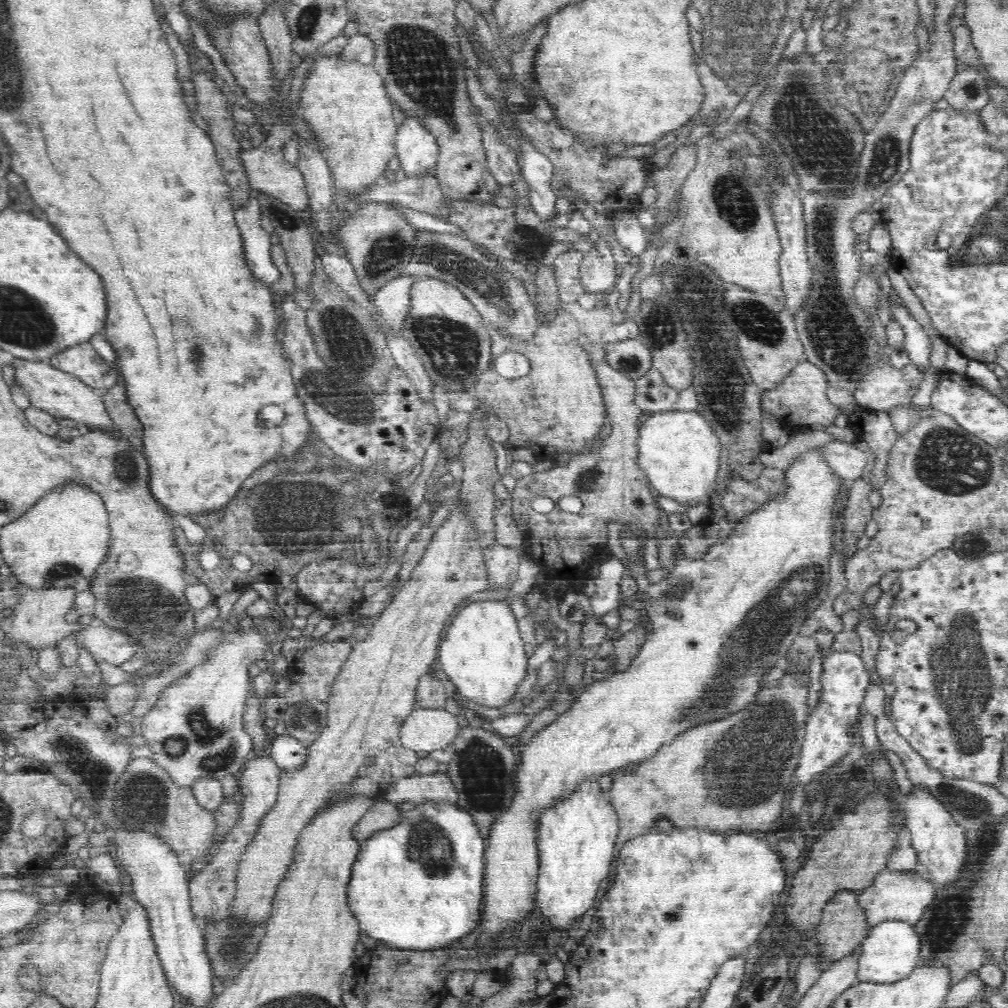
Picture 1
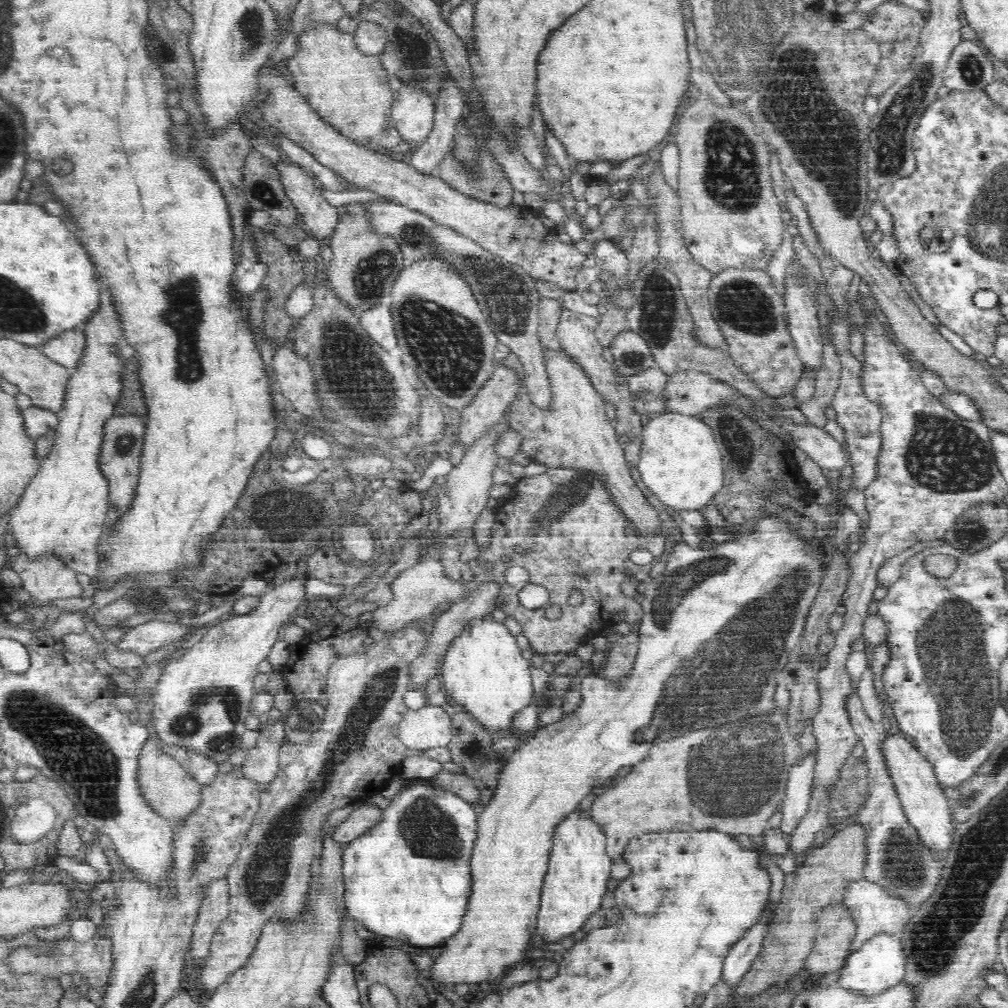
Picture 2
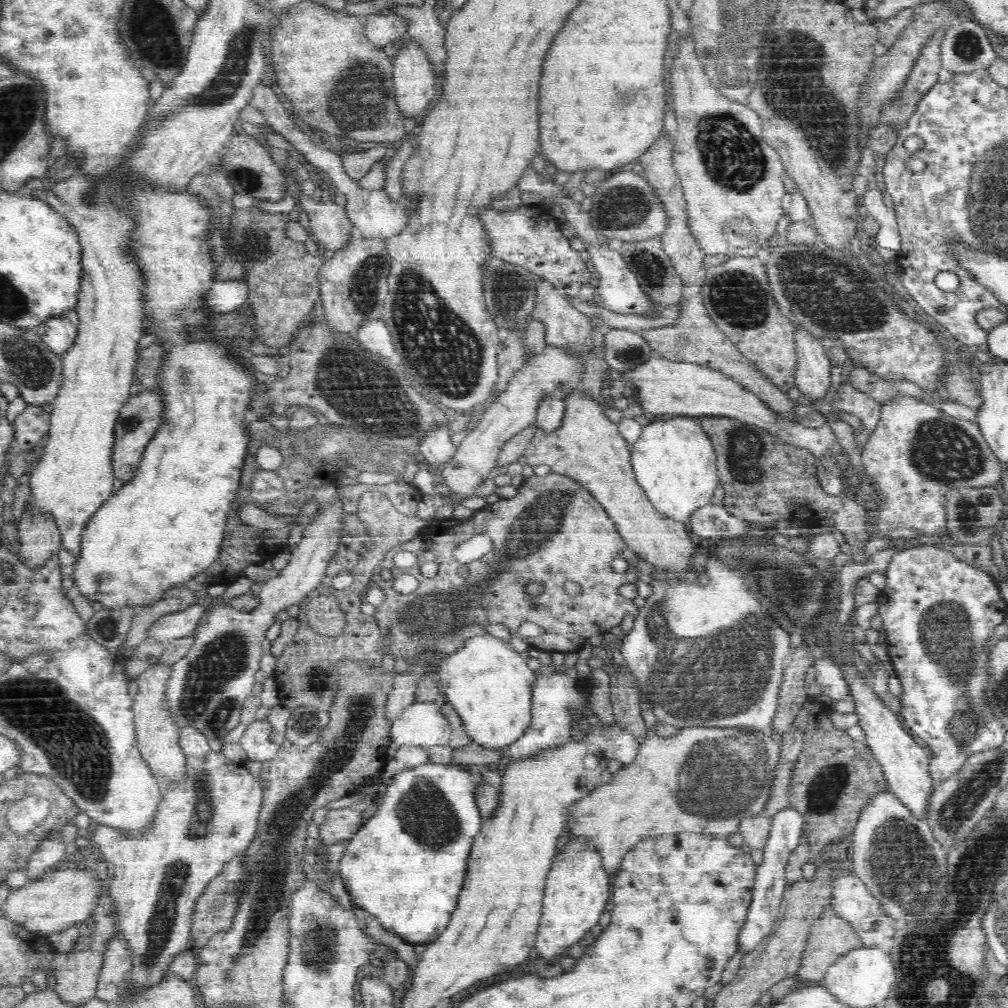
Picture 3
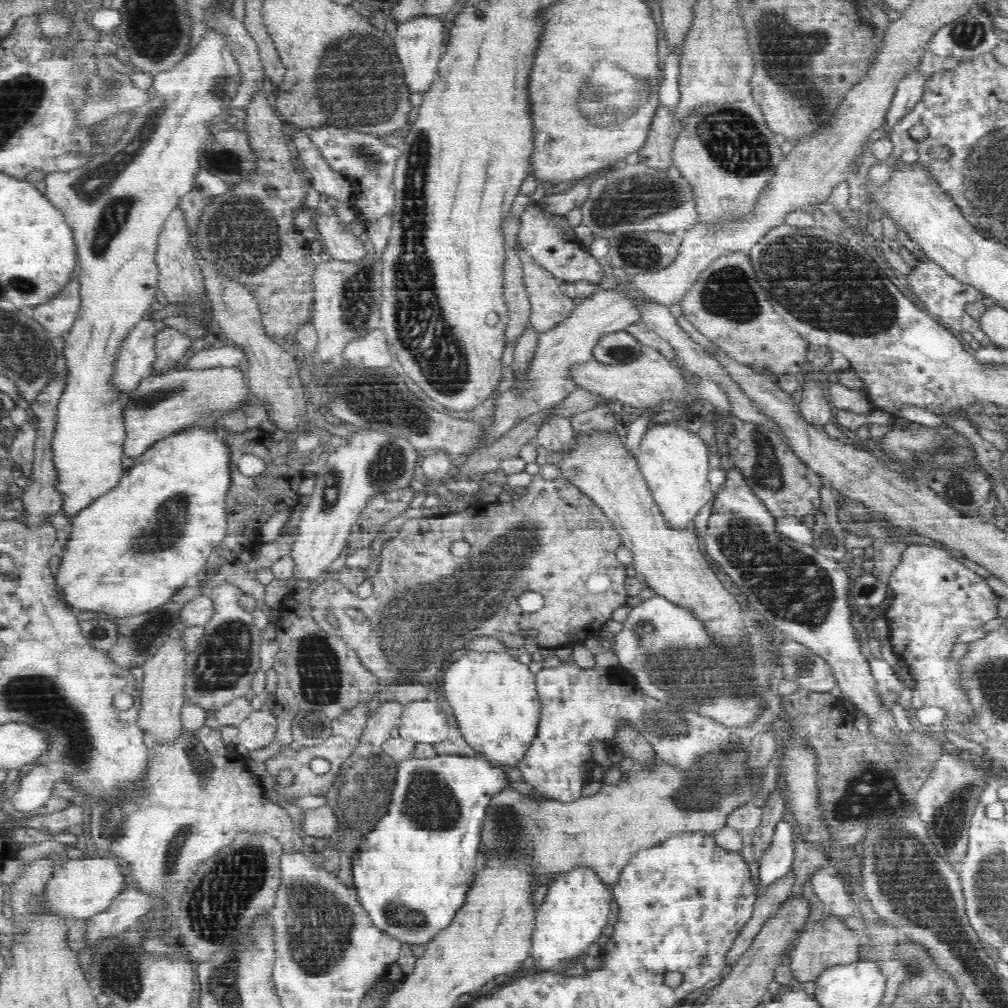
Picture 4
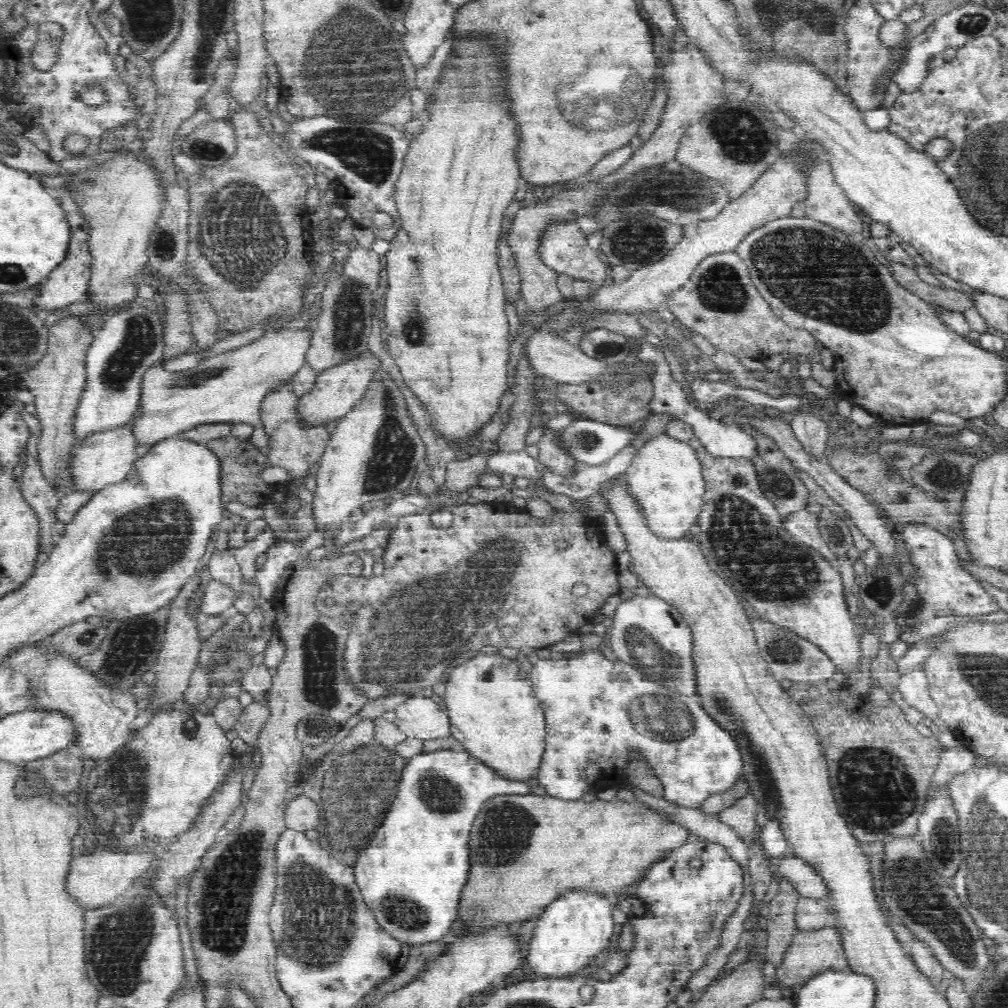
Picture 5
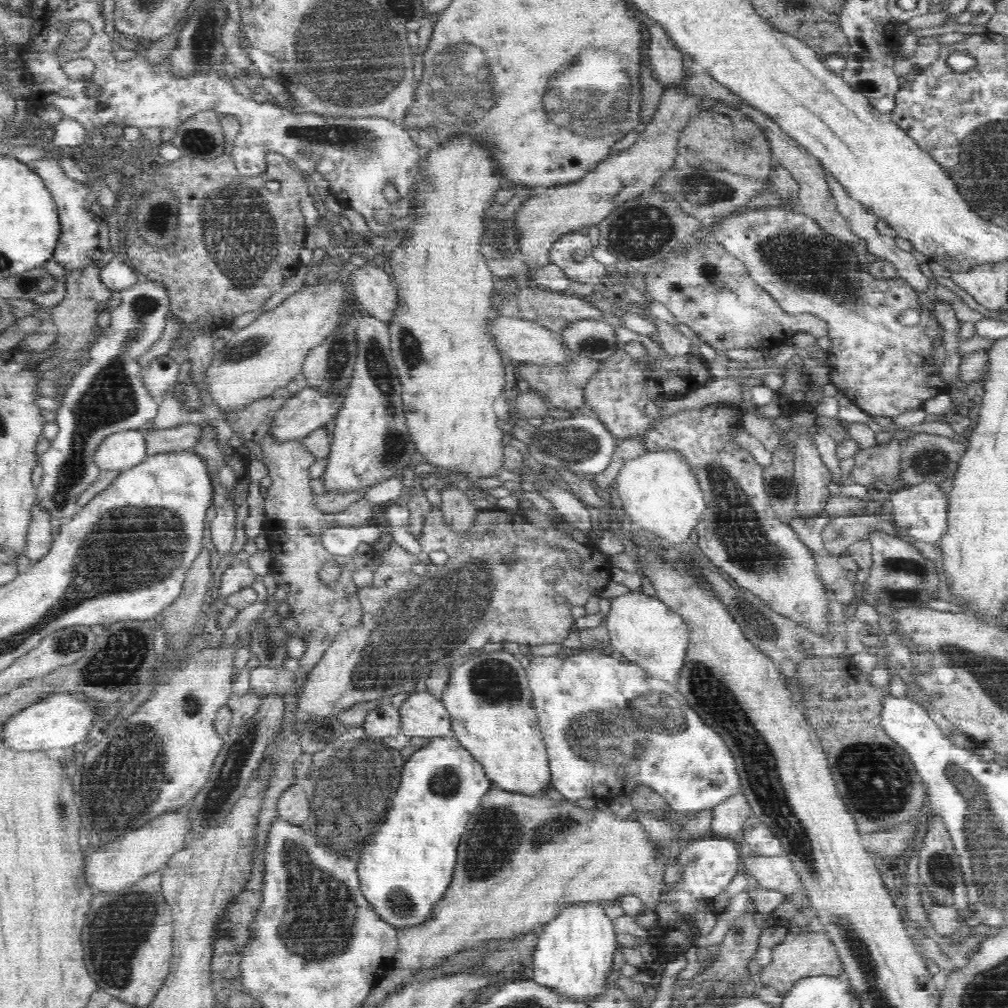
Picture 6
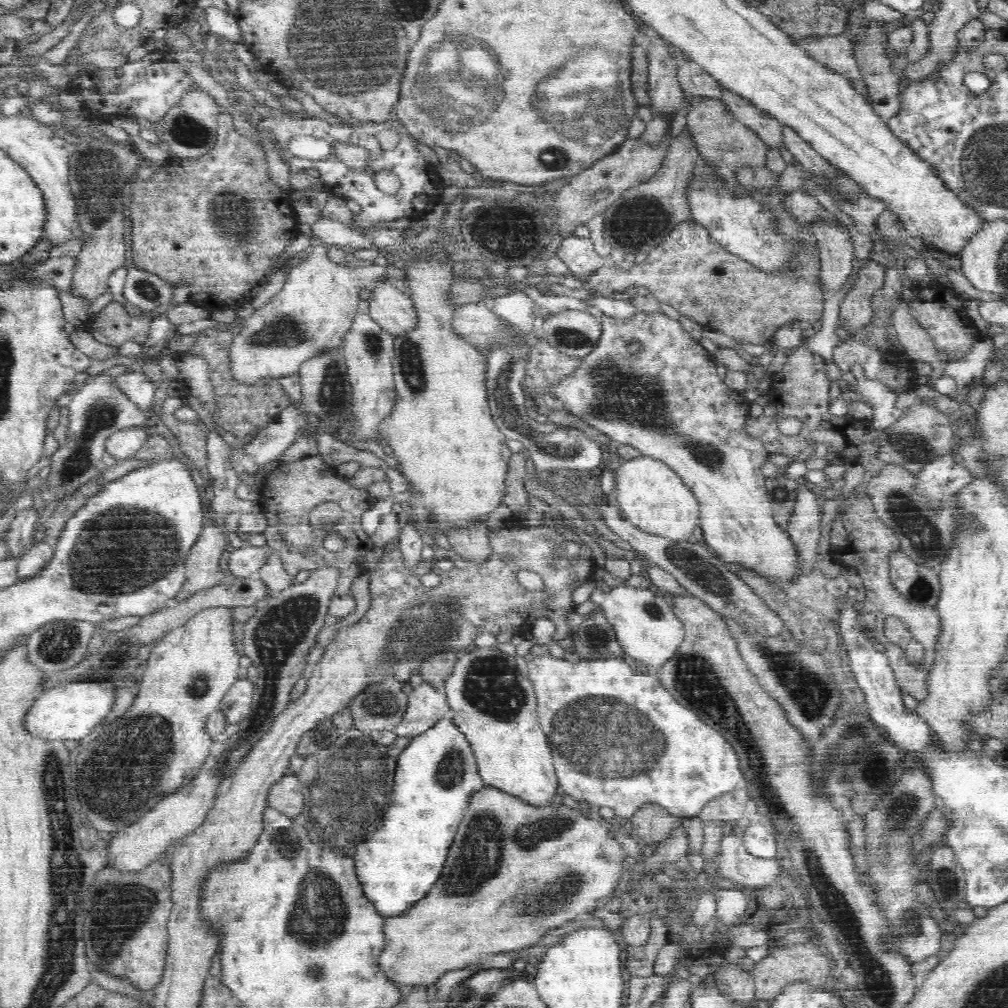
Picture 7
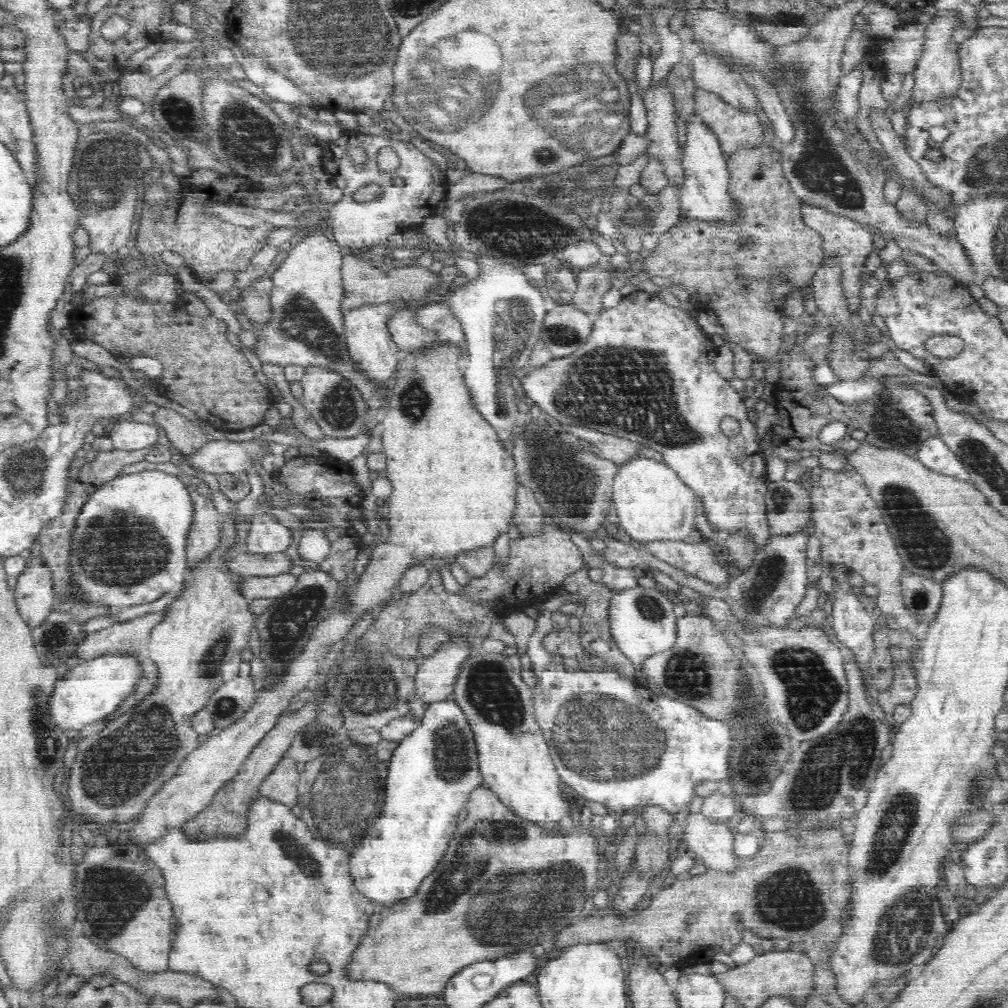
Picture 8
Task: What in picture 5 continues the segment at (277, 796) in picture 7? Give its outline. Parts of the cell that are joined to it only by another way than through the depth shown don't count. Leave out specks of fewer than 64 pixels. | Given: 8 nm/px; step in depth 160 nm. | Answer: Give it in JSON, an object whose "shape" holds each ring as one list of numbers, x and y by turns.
{"shape":[[299,795,289,803,284,820,287,828,296,832,316,830,320,825,320,812,317,805,310,798]]}

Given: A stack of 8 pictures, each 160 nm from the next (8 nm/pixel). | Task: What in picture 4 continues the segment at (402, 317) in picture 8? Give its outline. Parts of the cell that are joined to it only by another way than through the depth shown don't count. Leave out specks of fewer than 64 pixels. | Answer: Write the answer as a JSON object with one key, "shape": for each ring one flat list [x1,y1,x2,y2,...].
{"shape":[[319,213,315,221,315,235,324,247,325,257,356,262,366,254,361,237,342,225,338,215]]}

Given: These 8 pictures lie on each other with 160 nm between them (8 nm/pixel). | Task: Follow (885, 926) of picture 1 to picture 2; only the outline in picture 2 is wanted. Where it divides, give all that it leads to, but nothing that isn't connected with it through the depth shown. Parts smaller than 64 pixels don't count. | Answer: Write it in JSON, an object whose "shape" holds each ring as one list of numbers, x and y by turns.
{"shape":[[880,933,867,940,845,959,840,969,840,980,836,984,858,995,870,996,882,994,887,988,894,987,904,980,904,950,898,938,886,933]]}

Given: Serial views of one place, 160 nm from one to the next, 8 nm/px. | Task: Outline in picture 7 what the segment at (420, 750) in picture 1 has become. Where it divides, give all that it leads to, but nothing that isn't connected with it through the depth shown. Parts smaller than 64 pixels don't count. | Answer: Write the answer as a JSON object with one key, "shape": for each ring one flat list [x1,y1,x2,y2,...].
{"shape":[[423,681,409,694,404,716,394,733,396,736,418,736,442,718,455,718,445,693]]}

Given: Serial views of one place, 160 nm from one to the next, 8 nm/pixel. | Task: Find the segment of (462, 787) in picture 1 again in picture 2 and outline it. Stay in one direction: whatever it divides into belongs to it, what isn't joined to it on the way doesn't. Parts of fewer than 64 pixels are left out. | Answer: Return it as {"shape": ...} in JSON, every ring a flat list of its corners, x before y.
{"shape":[[457,708,452,718,452,730,454,733,452,742,447,745,451,752,451,761,458,764,462,768,462,772,466,777,474,779,476,789,480,791,480,804,472,805,479,811,486,807,494,797,495,791,500,777,500,772,504,770,505,757,498,756,498,753,492,748,492,740,494,735,490,731,484,730,484,727,476,723,476,719,464,710]]}

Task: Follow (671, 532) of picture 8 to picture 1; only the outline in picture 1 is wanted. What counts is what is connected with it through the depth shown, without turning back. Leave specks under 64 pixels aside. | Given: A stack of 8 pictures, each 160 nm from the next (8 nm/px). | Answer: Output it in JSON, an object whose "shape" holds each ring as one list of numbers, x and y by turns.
{"shape":[[666,411,652,413,640,427,640,468,653,490,674,499,678,504,708,503,712,488,718,481,722,459,722,446,711,426,698,412]]}

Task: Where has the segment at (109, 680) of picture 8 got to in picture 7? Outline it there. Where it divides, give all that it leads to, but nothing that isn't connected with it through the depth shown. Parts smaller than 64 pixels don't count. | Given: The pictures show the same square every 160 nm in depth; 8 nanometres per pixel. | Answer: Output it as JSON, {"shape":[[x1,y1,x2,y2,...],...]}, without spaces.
{"shape":[[76,680,41,692,27,712,27,731,44,740,79,740,86,738,112,708,119,686,106,680]]}

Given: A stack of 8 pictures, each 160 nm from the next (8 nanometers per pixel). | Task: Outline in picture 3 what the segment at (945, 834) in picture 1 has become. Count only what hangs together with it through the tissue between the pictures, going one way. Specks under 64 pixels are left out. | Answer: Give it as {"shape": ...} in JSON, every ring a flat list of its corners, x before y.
{"shape":[[842,662,842,670,848,681,848,692,856,702,855,712,858,712,859,724,865,732,865,742,868,743,868,748,883,769,890,793,893,793,918,821,924,821,931,795,935,790,935,783,929,773,930,751,900,723,898,714,890,712,878,700,878,695,872,692,872,688,866,686,866,681,862,682,862,678,858,676,852,664]]}

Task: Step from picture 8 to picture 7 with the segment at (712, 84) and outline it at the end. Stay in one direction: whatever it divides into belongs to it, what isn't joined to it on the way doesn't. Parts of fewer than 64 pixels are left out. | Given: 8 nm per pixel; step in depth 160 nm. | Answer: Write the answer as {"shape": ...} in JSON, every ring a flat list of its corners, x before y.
{"shape":[[721,86,721,102,737,121,750,127,772,150,784,148,782,140,782,126,762,109,758,109,752,102,735,92,730,92]]}

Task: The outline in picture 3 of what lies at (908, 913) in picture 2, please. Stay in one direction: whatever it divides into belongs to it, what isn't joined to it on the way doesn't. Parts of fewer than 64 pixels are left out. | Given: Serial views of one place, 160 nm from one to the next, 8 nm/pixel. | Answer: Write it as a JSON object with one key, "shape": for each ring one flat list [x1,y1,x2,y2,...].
{"shape":[[838,874,832,880,832,900,830,908,834,909,836,914,843,920,846,920,856,931,864,946,874,946,884,942,886,938,894,936,894,924,896,920,892,920,890,916,886,916,886,912,880,908,880,902,864,888,861,880,855,874]]}

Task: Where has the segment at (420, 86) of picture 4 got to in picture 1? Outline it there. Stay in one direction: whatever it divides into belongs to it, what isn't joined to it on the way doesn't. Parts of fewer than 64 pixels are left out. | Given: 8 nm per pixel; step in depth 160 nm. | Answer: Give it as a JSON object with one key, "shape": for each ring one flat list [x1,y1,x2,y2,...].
{"shape":[[406,116,397,127,395,147,402,176,424,176,424,172,439,167,439,146,434,135,413,116]]}

